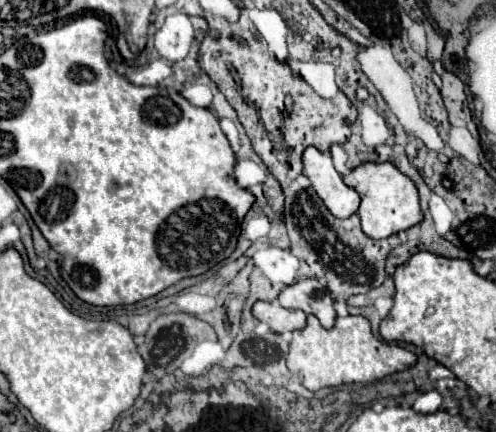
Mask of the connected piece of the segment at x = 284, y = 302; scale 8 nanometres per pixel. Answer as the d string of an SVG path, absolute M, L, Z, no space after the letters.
M307 280L287 286L279 294L279 304L283 308L299 308L305 314L313 314L319 318L323 328L333 328L333 322L337 318L337 312L333 308L333 298L325 288L317 290L313 282L315 280Z

